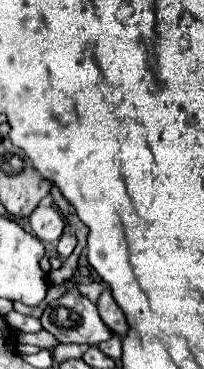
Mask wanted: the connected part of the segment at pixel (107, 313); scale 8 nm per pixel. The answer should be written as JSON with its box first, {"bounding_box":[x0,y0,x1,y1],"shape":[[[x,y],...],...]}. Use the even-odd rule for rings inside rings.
{"bounding_box":[97,290,127,334],"shape":[[[105,290],[99,300],[97,300],[97,308],[99,308],[99,314],[101,314],[101,320],[117,334],[127,334],[127,322],[125,322],[125,316],[121,312],[121,308],[115,304],[113,296],[111,296],[111,290]]]}

